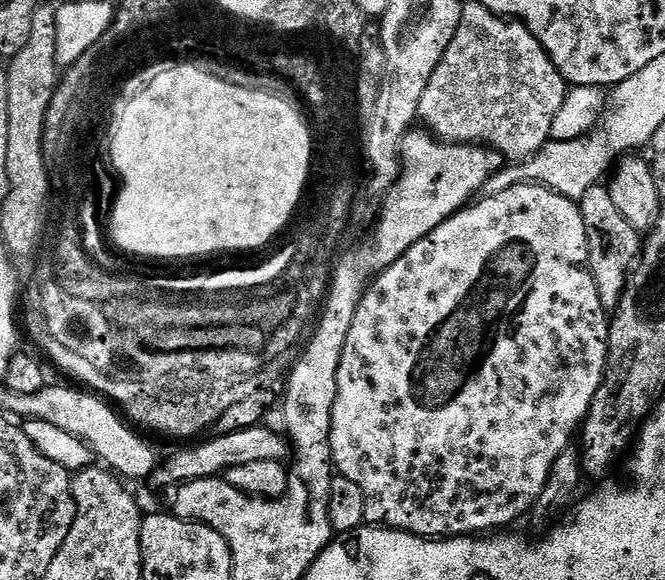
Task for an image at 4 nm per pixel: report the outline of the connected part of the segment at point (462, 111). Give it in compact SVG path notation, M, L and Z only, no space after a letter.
M479 2L465 3L458 30L438 62L438 70L428 80L426 94L422 94L419 119L423 127L438 140L450 144L479 144L504 156L505 161L528 160L539 148L552 139L554 118L562 110L569 85L550 62L546 50L534 34L519 19L495 16Z

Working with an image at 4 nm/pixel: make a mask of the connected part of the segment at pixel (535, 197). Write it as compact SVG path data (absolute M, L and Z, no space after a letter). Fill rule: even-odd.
M515 184L510 186L510 190L502 190L502 194L477 199L471 206L461 208L446 222L442 222L442 226L430 230L430 234L414 242L414 246L410 246L410 250L406 250L406 254L402 254L402 258L398 258L394 266L390 266L383 274L376 277L365 290L362 302L358 306L358 314L354 314L354 322L350 325L350 334L346 334L346 346L342 350L342 358L338 366L338 390L334 398L332 429L330 430L332 463L339 475L350 478L350 482L362 486L362 494L366 494L367 523L381 528L396 528L399 532L409 532L415 536L447 538L492 534L497 530L507 529L504 527L514 523L519 516L527 517L546 486L546 478L550 478L550 466L554 466L558 454L562 454L573 443L578 429L588 416L590 406L594 402L594 394L598 394L598 386L604 381L604 367L608 365L609 323L609 313L602 306L602 298L598 298L598 286L594 286L594 278L588 265L588 239L586 226L582 226L579 203L570 198L562 198L562 194L543 188L541 184Z

